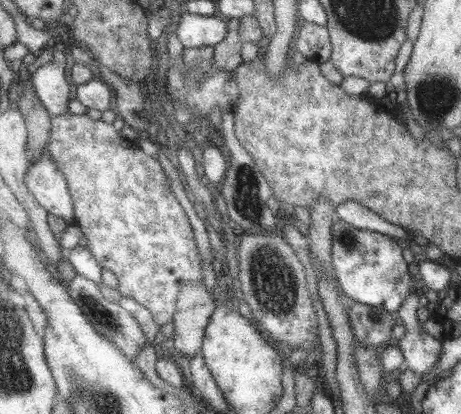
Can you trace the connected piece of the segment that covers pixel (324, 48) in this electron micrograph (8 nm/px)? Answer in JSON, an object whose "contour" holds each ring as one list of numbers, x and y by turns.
{"contour":[[304,23,301,28,297,28,293,47,306,59,318,63,329,61,331,43,326,26]]}

